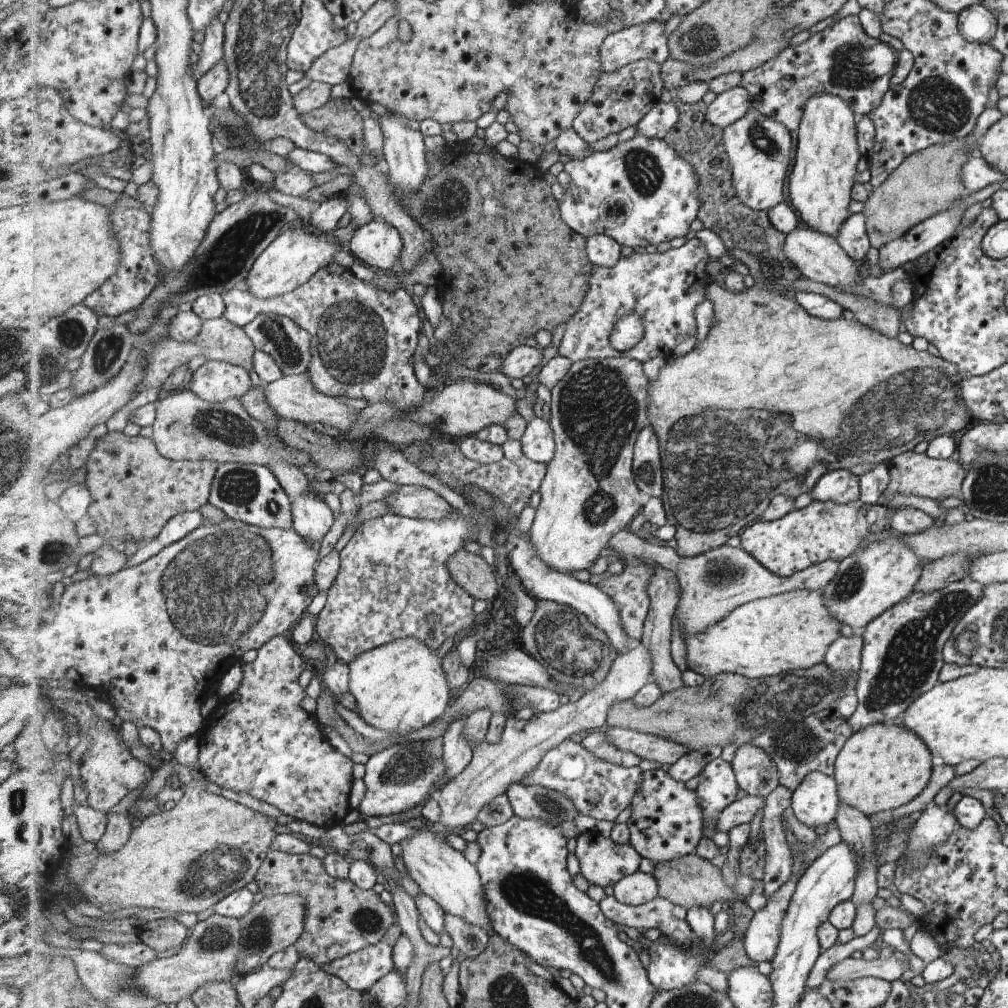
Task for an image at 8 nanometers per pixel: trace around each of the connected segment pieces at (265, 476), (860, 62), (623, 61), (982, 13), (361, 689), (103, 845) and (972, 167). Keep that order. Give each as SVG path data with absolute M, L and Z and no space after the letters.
M221 463L213 479L210 503L221 508L229 519L240 520L251 526L294 528L292 499L268 465Z
M851 15L813 33L795 47L789 45L777 58L744 73L741 86L753 96L755 110L785 124L789 132L799 132L805 106L815 96L840 96L855 110L857 118L872 113L891 86L893 66L895 54L891 48L869 36L858 16Z
M653 20L610 34L599 47L602 70L611 74L645 58L665 64L672 56L664 26L665 22Z
M971 4L957 13L957 26L965 42L983 44L995 32L995 18L984 7Z
M401 638L395 642L389 642L385 646L375 648L360 654L348 665L351 669L351 693L355 698L360 718L369 726L375 726L385 732L409 732L409 730L419 729L421 726L437 720L449 708L452 687L449 686L444 660L437 657L435 650L431 650L425 642L413 638Z
M125 813L109 814L109 826L103 838L95 844L99 856L119 852L131 838L133 821Z
M979 155L972 156L961 166L961 184L966 193L977 192L987 185L1005 180L1007 180L1005 174L993 170L993 166L989 166Z

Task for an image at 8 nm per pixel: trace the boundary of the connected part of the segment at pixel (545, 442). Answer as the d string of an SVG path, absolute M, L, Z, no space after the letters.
M536 416L527 425L525 436L520 440L523 454L548 465L556 452L556 435L551 423Z

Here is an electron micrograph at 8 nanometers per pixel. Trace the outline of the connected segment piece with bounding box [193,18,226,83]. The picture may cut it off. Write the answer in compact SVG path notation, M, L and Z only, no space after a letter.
M215 18L205 32L204 41L201 43L202 51L199 58L195 58L193 75L197 83L211 70L221 58L224 58L226 24Z

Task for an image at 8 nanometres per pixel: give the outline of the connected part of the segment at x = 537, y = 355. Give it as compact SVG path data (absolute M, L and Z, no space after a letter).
M521 345L514 348L506 357L504 365L501 368L509 379L525 378L531 375L537 369L541 360L543 360L542 348Z

